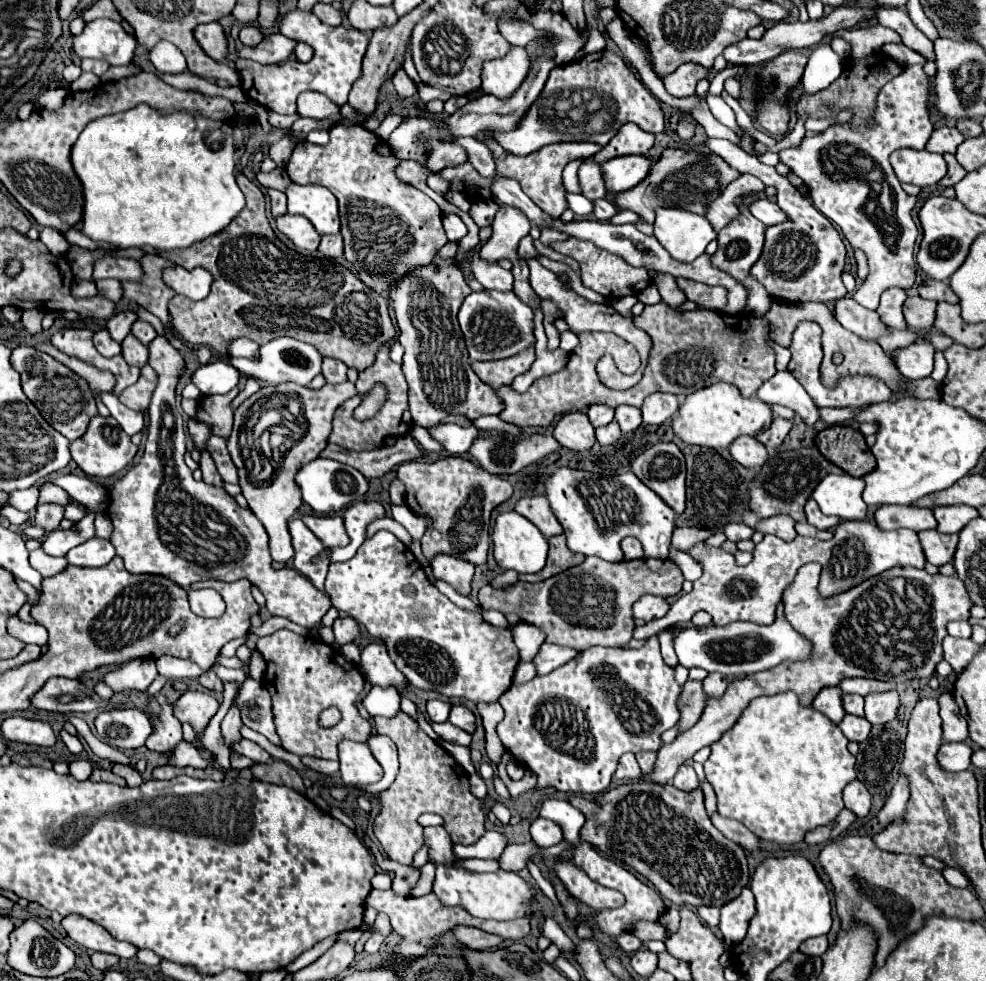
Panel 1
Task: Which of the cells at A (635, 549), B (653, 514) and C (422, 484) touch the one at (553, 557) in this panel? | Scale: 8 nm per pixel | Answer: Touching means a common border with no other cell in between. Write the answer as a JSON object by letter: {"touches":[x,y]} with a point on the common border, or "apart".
{"A":"apart","B":{"touches":[570,548]},"C":"apart"}

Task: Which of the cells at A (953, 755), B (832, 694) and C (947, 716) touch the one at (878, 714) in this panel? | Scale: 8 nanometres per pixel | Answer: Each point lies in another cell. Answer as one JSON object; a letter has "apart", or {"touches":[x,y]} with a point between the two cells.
{"A":"apart","B":"apart","C":"apart"}

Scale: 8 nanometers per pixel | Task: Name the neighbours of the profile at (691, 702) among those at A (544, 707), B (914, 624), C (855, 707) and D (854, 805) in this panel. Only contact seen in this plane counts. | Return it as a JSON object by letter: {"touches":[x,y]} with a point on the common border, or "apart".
{"A":{"touches":[678,706]},"B":{"touches":[698,720]},"C":"apart","D":"apart"}

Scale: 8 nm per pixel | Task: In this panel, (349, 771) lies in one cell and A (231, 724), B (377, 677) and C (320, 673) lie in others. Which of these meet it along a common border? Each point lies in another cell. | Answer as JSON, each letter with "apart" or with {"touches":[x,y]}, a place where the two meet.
{"A":"apart","B":"apart","C":{"touches":[348,739]}}

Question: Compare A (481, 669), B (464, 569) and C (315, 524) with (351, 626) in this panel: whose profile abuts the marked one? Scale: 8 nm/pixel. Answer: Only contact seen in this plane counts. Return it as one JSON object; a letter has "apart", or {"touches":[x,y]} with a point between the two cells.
{"A":{"touches":[354,619]},"B":"apart","C":"apart"}

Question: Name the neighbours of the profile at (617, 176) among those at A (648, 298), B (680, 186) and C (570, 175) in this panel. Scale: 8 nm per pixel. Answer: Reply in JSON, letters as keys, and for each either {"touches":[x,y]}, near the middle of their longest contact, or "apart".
{"A":"apart","B":{"touches":[639,183]},"C":"apart"}

